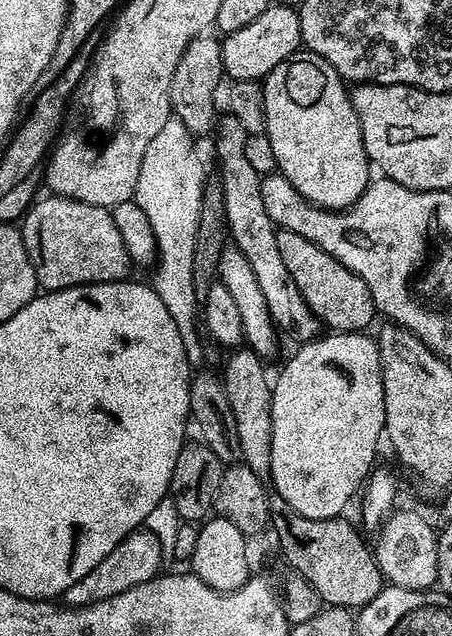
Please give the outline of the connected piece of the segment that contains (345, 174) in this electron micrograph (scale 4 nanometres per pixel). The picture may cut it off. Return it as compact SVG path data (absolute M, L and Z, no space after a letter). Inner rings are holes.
M299 49L276 69L272 69L261 80L264 93L264 113L266 114L265 135L272 145L276 157L276 168L299 193L317 207L327 207L329 211L344 211L351 207L372 182L372 164L364 149L362 126L356 109L350 100L350 92L341 75L316 53Z

